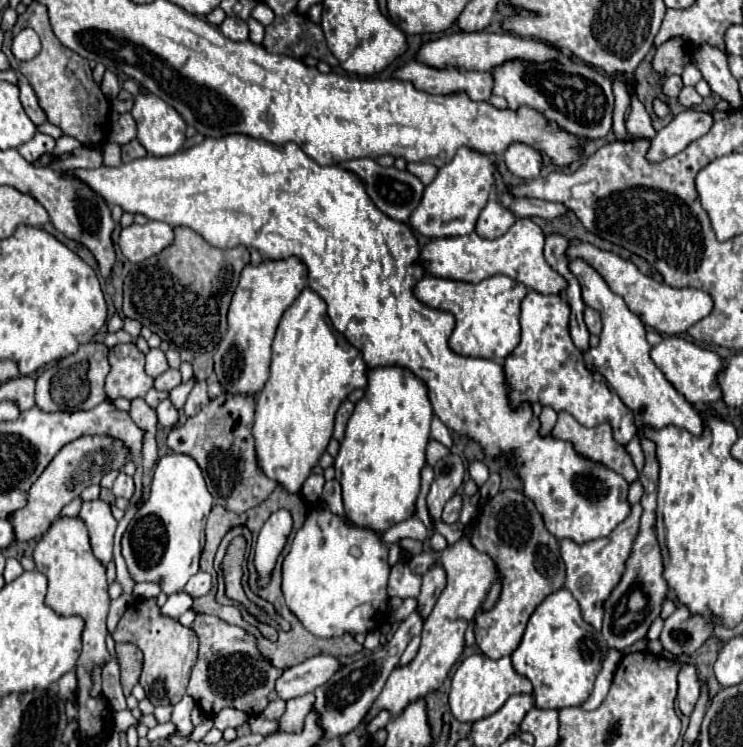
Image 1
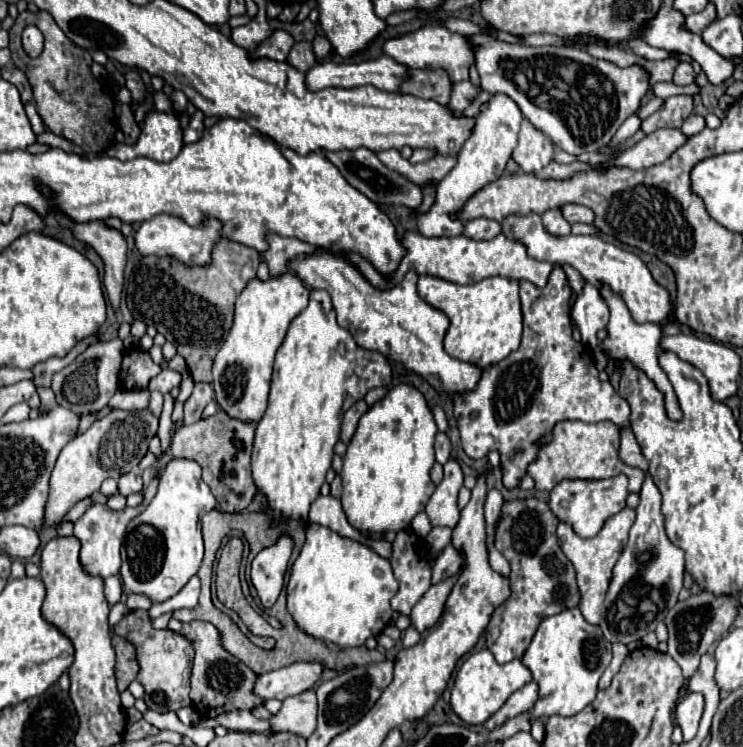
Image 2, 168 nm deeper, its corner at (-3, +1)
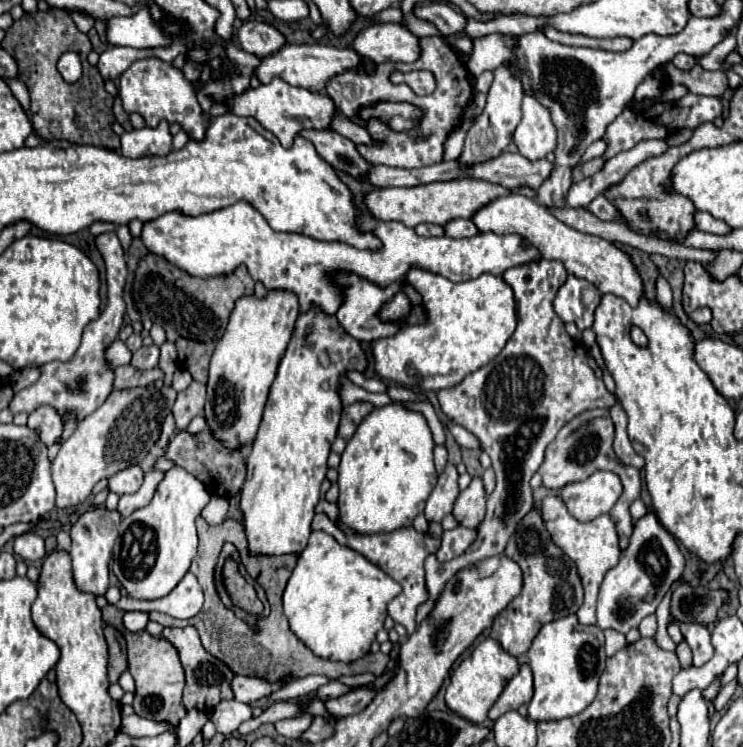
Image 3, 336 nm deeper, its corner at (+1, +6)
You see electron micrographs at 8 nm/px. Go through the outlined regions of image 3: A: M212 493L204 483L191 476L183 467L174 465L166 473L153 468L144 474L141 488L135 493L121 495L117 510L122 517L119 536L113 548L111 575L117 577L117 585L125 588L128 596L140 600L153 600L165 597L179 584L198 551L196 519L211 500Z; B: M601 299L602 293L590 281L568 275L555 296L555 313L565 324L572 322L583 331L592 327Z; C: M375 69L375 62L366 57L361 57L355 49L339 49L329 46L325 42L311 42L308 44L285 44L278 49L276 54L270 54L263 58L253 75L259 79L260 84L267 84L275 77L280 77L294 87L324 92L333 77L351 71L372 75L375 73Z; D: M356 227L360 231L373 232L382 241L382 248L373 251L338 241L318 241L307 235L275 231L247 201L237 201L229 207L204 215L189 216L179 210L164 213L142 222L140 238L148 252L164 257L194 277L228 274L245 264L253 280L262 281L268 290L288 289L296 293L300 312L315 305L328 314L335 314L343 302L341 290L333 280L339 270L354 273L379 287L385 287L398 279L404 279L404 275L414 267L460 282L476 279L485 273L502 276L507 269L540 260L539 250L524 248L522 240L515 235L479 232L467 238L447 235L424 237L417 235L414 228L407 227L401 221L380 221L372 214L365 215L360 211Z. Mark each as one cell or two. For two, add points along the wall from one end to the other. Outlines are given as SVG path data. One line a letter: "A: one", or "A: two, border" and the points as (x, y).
A: two, border (164, 473), (156, 484), (150, 500), (122, 518)
B: one
C: one
D: one

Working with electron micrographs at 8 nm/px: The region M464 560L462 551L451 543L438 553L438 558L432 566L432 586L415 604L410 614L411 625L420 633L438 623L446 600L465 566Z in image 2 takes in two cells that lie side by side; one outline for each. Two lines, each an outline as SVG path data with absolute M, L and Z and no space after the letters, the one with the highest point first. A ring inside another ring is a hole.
M449 545L438 553L438 558L432 566L432 584L438 584L444 578L454 576L457 571L463 570L465 557L462 551L456 547Z
M457 571L454 576L444 578L438 584L432 584L425 595L415 604L410 614L410 622L420 633L438 623L444 612L446 600L455 587L460 573L461 571Z

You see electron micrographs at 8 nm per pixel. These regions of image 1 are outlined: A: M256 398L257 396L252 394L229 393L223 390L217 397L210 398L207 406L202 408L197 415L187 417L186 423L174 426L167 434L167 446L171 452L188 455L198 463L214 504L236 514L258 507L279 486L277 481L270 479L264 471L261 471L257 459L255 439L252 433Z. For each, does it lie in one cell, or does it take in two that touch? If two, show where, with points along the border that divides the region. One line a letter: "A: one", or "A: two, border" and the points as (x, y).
A: one

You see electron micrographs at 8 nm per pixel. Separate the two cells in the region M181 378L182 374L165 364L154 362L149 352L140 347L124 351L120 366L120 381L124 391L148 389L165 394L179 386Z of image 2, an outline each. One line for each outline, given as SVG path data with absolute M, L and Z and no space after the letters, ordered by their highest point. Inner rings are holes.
M142 348L125 350L120 366L120 381L124 391L144 390L151 378L159 374L162 365L151 359L149 352Z
M165 364L162 365L161 371L159 374L156 374L147 385L149 391L159 391L161 394L169 393L175 386L179 386L182 374L171 370Z

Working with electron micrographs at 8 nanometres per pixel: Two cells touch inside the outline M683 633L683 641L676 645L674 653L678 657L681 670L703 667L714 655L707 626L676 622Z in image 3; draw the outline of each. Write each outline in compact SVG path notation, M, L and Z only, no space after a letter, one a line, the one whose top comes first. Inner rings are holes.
M676 622L676 625L679 625L682 635L691 649L692 666L703 667L714 655L707 626L681 622Z
M683 638L683 641L676 645L674 653L676 653L678 657L681 670L692 667L692 652L685 638Z

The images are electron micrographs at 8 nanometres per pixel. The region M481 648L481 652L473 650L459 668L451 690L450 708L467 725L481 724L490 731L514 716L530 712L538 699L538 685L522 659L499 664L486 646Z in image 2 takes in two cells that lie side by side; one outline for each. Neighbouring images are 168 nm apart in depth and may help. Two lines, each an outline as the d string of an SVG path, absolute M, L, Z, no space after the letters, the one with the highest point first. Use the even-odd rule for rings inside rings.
M486 646L481 648L481 652L477 652L479 649L473 650L459 668L450 696L450 708L456 716L470 726L484 725L513 692L531 682L532 679L531 671L523 664L522 659L499 664Z
M531 679L531 682L525 684L513 692L507 701L503 703L503 706L492 714L488 720L485 721L484 727L486 731L495 729L497 726L501 726L505 721L514 718L514 716L519 716L524 712L530 712L535 702L538 699L538 685L535 680Z

